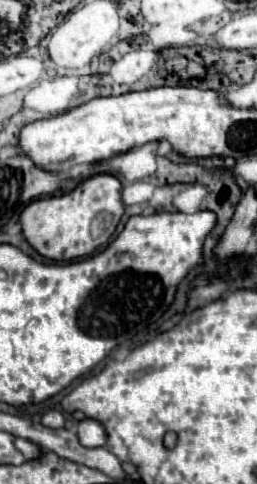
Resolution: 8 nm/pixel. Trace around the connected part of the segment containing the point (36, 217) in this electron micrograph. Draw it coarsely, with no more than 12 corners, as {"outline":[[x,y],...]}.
{"outline":[[95,175],[21,213],[27,243],[73,261],[123,215],[121,183]]}

